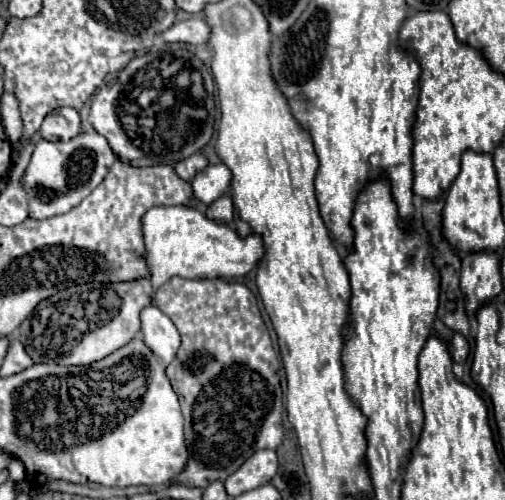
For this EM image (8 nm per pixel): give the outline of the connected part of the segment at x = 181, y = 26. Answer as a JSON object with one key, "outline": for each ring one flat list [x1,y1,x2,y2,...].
{"outline":[[193,16,189,20,173,24,163,32,167,42,185,42,185,44,205,44,211,36,211,26,205,22,205,16]]}

